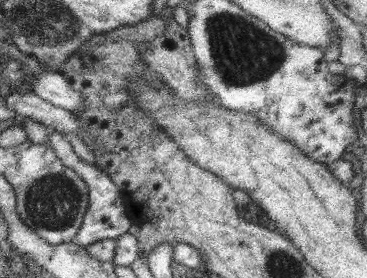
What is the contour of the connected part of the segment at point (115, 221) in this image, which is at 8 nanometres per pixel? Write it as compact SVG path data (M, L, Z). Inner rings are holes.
M52 130L48 134L48 141L54 148L56 157L60 159L63 165L73 169L89 189L89 207L74 242L86 248L88 245L104 239L118 240L122 235L126 234L132 224L129 212L126 210L125 200L120 195L116 184L102 170L84 160L80 160L70 142L62 134Z

